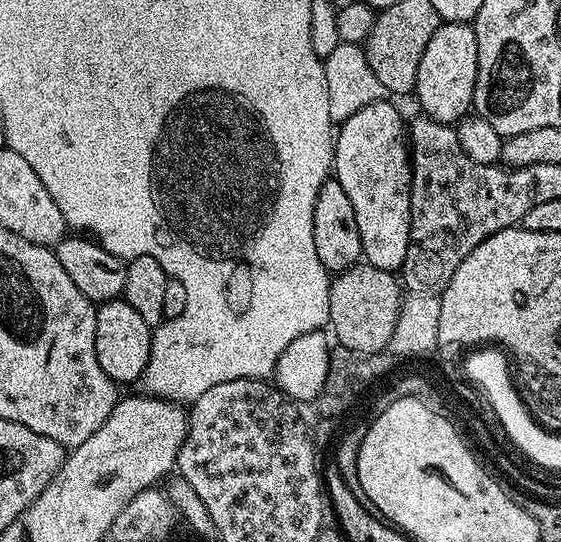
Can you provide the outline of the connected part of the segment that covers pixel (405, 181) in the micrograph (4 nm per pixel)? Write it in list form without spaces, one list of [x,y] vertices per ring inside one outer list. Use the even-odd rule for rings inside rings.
[[[391,101],[365,105],[353,117],[342,120],[335,135],[333,177],[345,189],[357,216],[357,233],[361,233],[362,258],[377,269],[395,273],[402,268],[411,236],[411,161],[409,158],[409,131],[405,119],[399,116]]]

